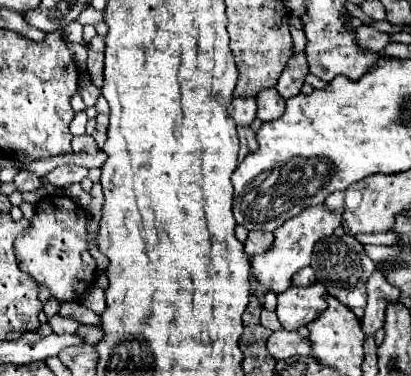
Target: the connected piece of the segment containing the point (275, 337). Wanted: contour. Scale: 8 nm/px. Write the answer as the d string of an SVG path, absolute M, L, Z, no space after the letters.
M274 331L266 343L270 355L274 359L290 359L294 355L310 355L312 353L312 343L310 339L300 337L296 331Z

